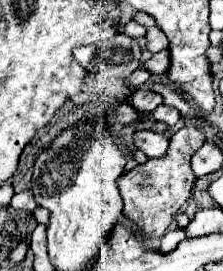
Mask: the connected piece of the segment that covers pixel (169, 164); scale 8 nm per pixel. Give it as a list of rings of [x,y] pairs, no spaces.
[[[193,125],[181,127],[173,137],[165,157],[149,159],[143,165],[137,165],[129,173],[123,173],[117,181],[121,197],[125,201],[123,213],[127,219],[143,231],[145,239],[155,239],[165,233],[175,213],[187,203],[191,197],[191,189],[195,185],[195,175],[191,171],[191,155],[205,143],[205,133]]]

